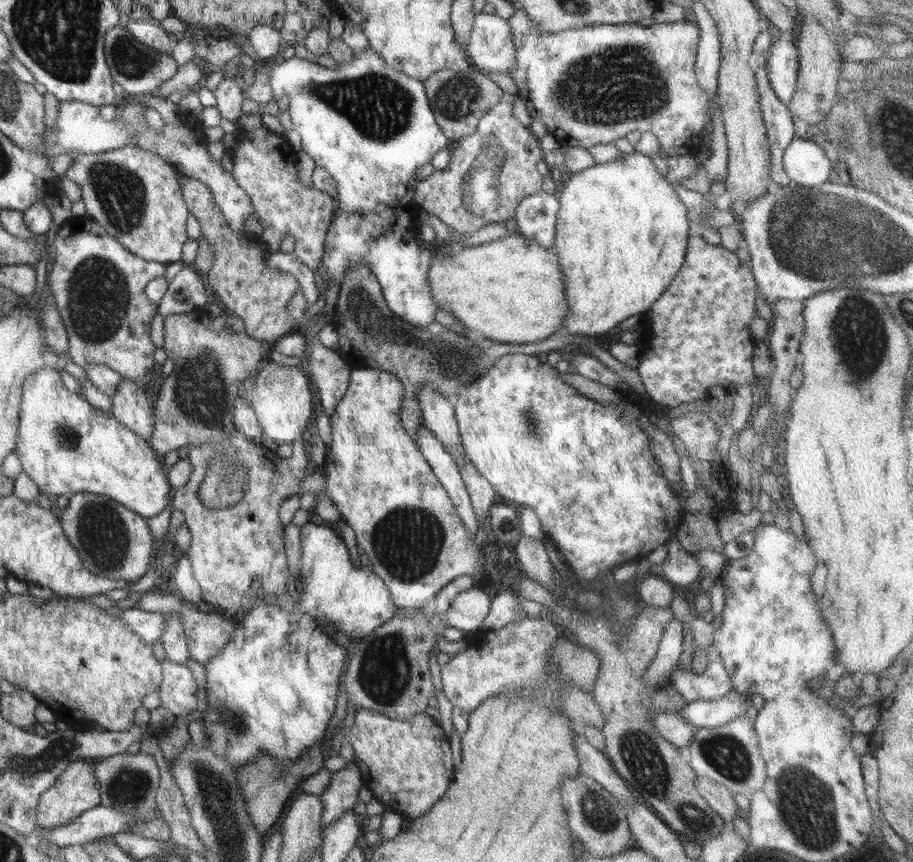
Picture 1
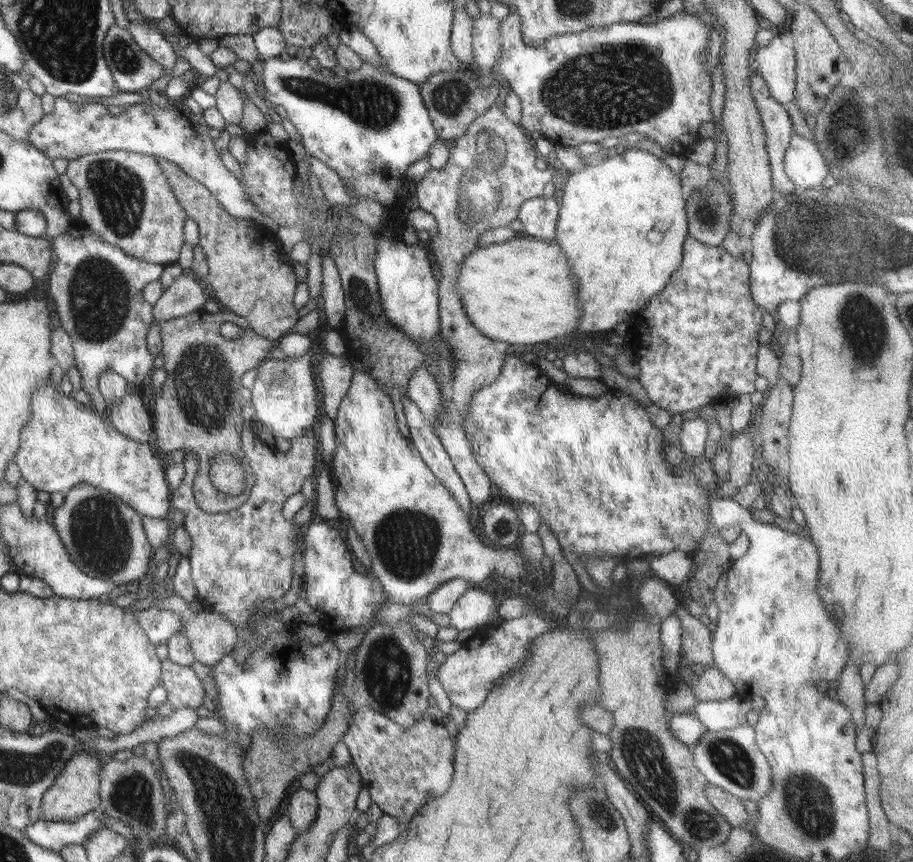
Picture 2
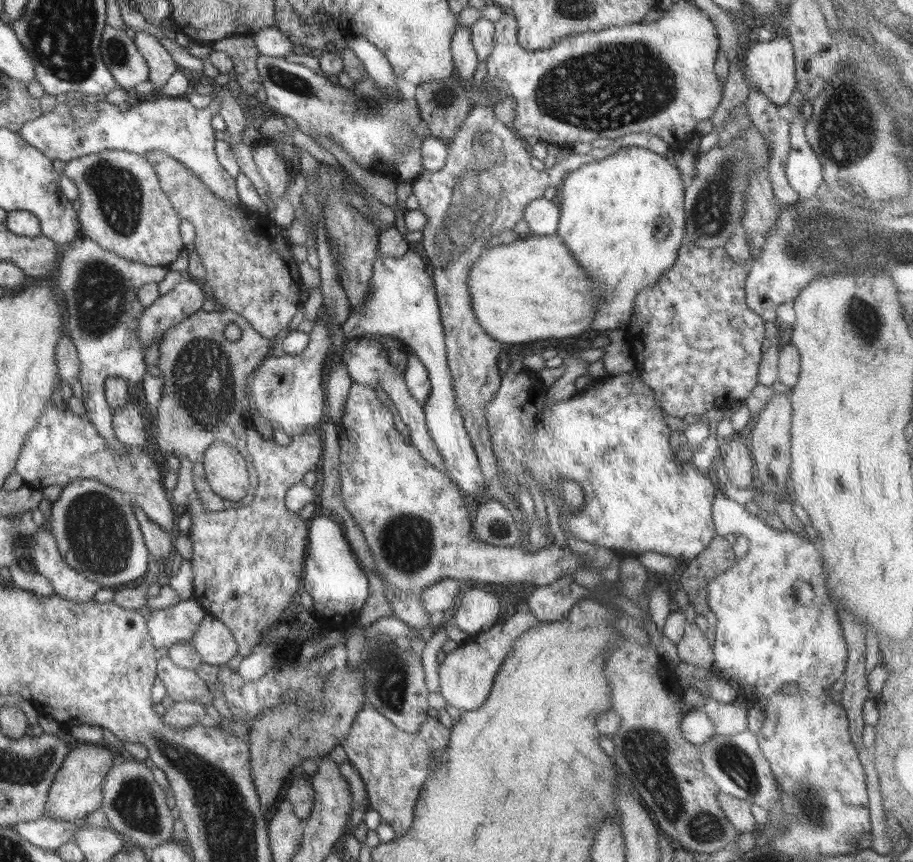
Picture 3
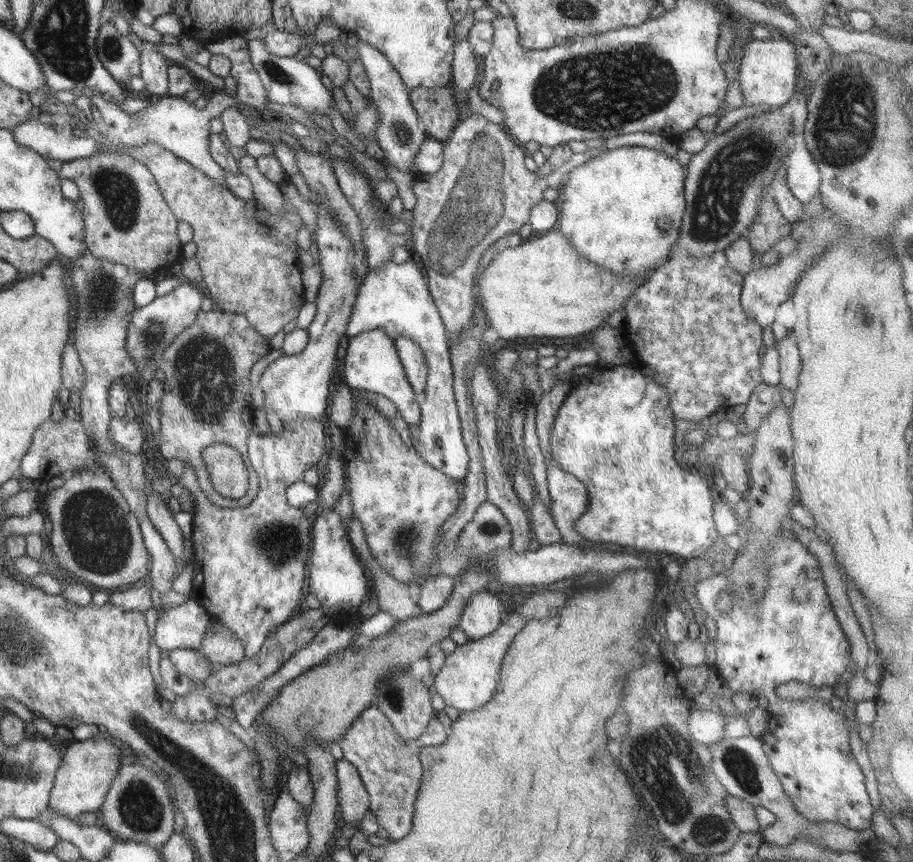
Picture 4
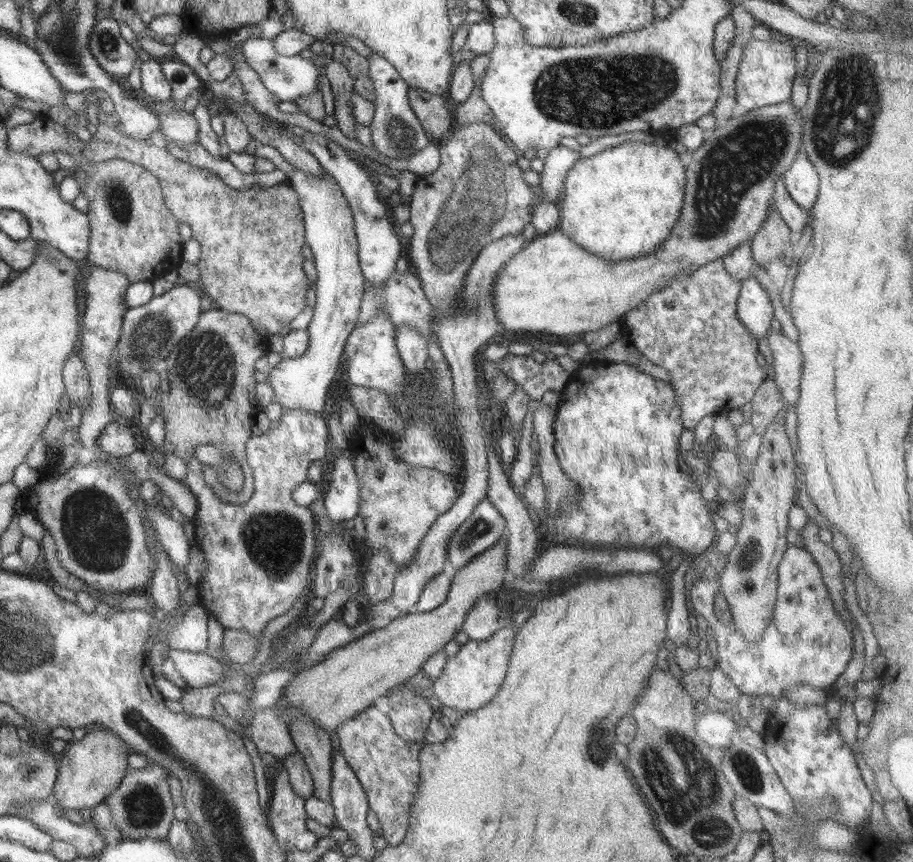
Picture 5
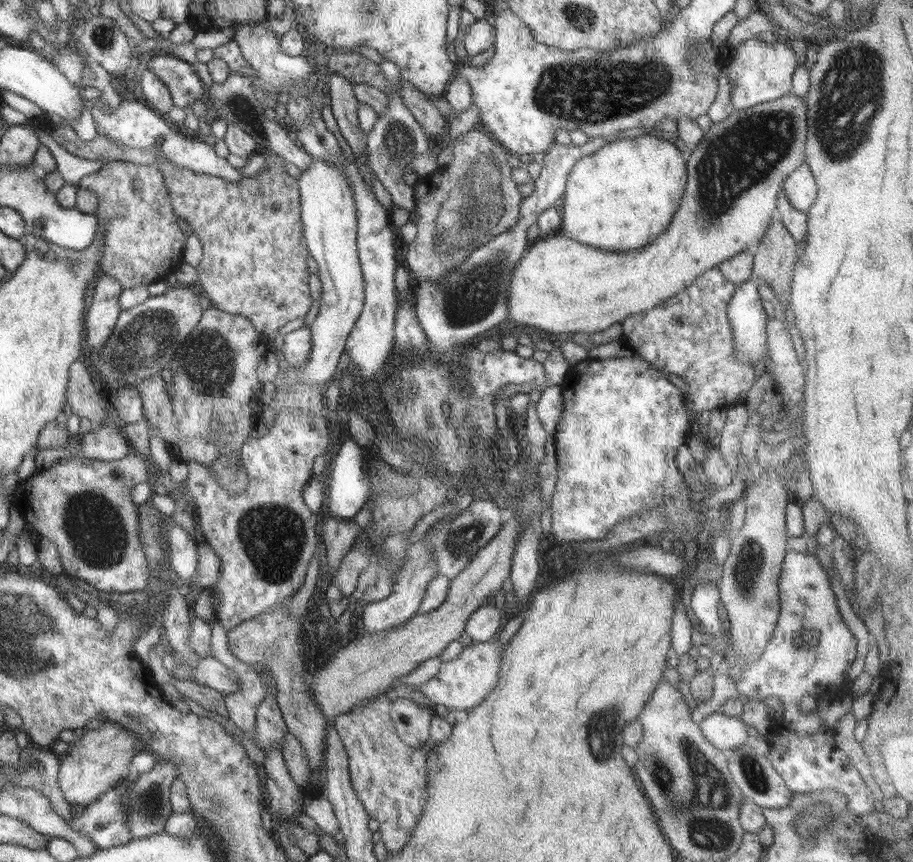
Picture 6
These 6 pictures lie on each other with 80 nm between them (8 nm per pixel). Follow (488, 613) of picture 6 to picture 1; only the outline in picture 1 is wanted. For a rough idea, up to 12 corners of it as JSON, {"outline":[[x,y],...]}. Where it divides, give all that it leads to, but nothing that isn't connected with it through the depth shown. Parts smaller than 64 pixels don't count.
{"outline":[[472,587],[460,592],[444,613],[447,624],[482,633],[490,596]]}

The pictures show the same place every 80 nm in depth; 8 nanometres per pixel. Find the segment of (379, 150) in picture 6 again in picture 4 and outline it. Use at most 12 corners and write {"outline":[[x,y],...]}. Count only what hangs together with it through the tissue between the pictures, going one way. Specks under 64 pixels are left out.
{"outline":[[359,40],[354,48],[379,112],[385,162],[416,174],[426,139],[392,63]]}

